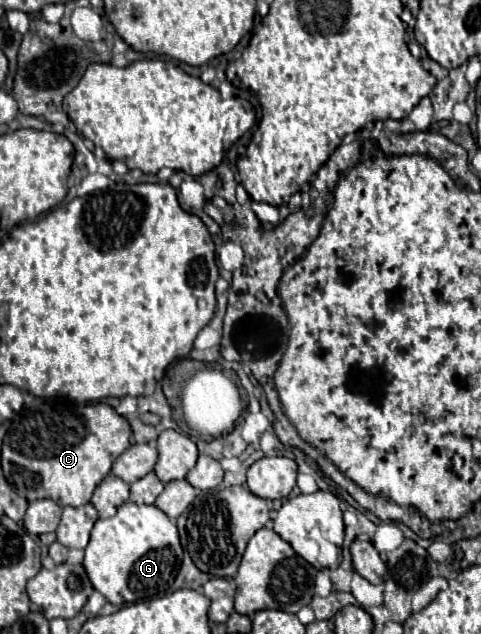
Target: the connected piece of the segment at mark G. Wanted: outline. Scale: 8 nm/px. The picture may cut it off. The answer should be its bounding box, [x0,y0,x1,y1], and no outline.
[84,502,183,604]

